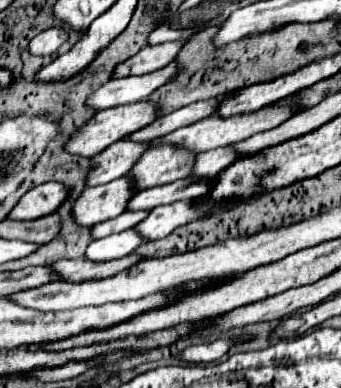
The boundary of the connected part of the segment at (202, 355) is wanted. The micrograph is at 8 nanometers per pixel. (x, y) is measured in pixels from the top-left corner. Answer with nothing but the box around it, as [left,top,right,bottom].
[180,338,232,362]

